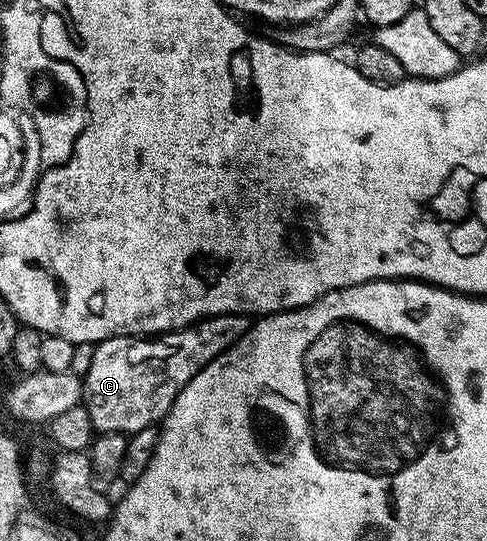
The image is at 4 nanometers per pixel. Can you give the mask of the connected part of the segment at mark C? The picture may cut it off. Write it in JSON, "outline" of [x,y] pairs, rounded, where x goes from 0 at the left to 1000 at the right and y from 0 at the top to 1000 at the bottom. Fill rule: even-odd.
{"outline":[[[450,580],[437,588],[413,588],[409,595],[400,597],[398,606],[349,610],[326,621],[240,621],[236,625],[220,625],[216,632],[195,634],[185,680],[168,697],[168,749],[172,760],[185,769],[191,797],[203,799],[205,802],[253,802],[257,806],[269,806],[281,802],[292,791],[335,782],[337,771],[345,767],[349,754],[357,747],[357,739],[366,732],[366,725],[374,725],[374,717],[382,717],[386,704],[396,699],[417,677],[431,673],[431,665],[439,665],[448,660],[458,647],[470,647],[470,643],[505,616],[511,601],[511,590],[499,580]]]}

